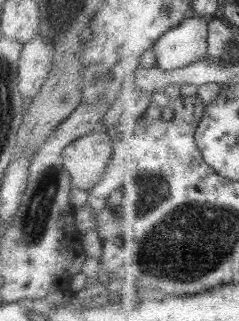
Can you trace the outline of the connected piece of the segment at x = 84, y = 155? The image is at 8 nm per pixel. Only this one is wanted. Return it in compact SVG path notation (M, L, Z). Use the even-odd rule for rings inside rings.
M98 128L65 145L60 158L71 187L88 191L100 179L110 156L110 138Z

